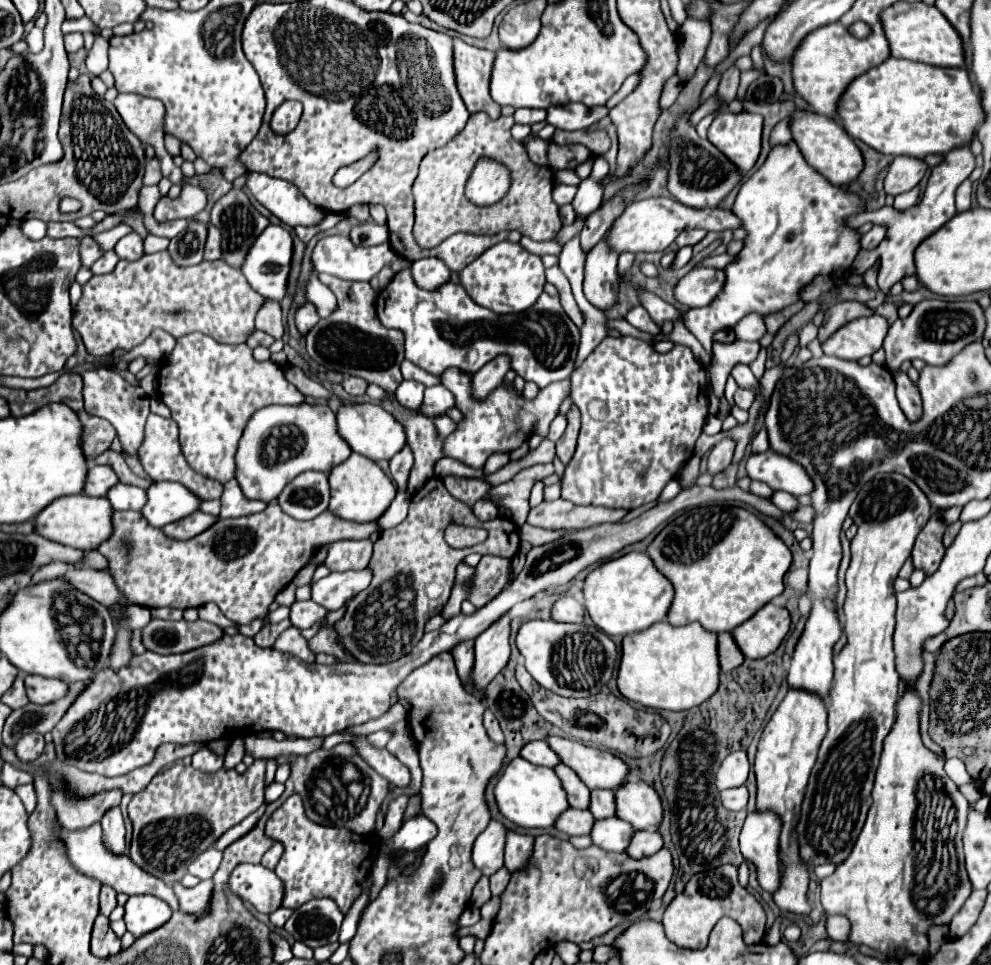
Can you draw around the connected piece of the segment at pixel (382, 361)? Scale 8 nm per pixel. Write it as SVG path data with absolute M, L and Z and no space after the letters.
M322 274L320 280L334 290L338 300L338 310L332 316L320 320L306 334L306 350L314 362L324 366L326 370L336 370L348 376L364 378L366 382L374 382L380 388L394 392L400 384L400 364L398 360L390 360L390 354L402 356L404 360L404 334L400 330L388 330L380 324L376 316L376 294L366 282L344 282L340 278Z

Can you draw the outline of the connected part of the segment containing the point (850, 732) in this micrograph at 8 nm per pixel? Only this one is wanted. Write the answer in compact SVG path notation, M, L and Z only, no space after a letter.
M888 472L876 474L868 484L864 484L850 506L850 518L858 524L858 534L852 540L852 562L846 572L846 636L848 644L842 648L838 656L834 656L834 682L828 694L828 734L820 744L818 760L812 768L812 776L806 788L806 796L800 810L800 820L796 824L800 858L810 866L818 864L842 864L846 856L850 856L858 834L866 820L866 808L870 808L874 774L878 768L882 740L892 728L894 722L894 704L898 696L898 674L894 668L894 644L892 634L896 626L896 592L894 580L902 568L902 564L910 558L914 540L918 532L926 526L930 518L932 506L924 492L906 476Z

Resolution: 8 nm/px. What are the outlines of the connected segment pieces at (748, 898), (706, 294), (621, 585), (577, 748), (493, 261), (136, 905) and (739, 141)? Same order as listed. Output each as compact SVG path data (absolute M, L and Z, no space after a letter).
M718 866L710 872L702 872L694 876L682 894L678 894L666 908L662 926L666 936L676 942L680 948L704 948L708 942L708 934L720 918L732 918L742 926L744 942L758 944L766 932L766 914L760 902L738 882L738 868L736 866Z
M694 268L690 270L674 288L674 298L686 308L696 308L698 304L708 306L716 294L722 290L724 272L714 268Z
M628 552L620 558L614 558L592 570L584 582L586 610L592 622L608 636L628 636L666 620L672 596L672 582L662 572L658 572L646 552Z
M550 736L548 744L590 790L616 790L620 788L620 784L626 782L630 774L630 768L612 752L590 748L582 742L558 736Z
M500 242L488 248L480 258L476 258L460 272L460 284L464 290L468 290L468 296L476 304L496 314L516 314L536 304L536 300L544 292L546 276L540 256L530 254L516 242Z
M152 894L130 896L128 902L124 904L124 910L126 910L126 914L124 914L126 928L136 938L162 926L172 916L170 906Z
M724 110L708 128L708 140L742 172L748 172L754 168L762 150L762 116Z

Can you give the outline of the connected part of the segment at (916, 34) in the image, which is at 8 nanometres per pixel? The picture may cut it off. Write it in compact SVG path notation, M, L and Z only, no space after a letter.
M896 2L894 6L882 12L882 24L890 42L890 52L894 58L906 58L914 62L924 62L932 66L964 66L966 52L964 42L960 40L956 28L946 20L944 14L934 6L926 6L924 2L908 4Z

